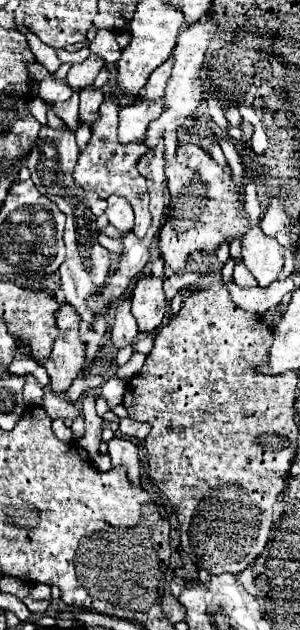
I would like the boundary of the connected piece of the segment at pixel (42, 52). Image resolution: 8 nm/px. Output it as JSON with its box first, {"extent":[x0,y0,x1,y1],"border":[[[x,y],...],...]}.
{"extent":[27,34,61,72],"border":[[[27,34],[27,40],[29,40],[29,46],[31,46],[33,54],[37,56],[37,60],[39,60],[49,72],[53,72],[53,70],[57,70],[57,68],[61,66],[61,62],[59,62],[55,50],[49,48],[47,44],[43,44],[35,34]]]}

